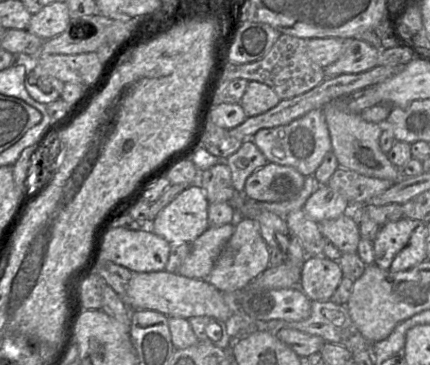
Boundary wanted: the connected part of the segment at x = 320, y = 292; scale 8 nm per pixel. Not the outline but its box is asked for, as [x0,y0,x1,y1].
[298,256,343,302]

